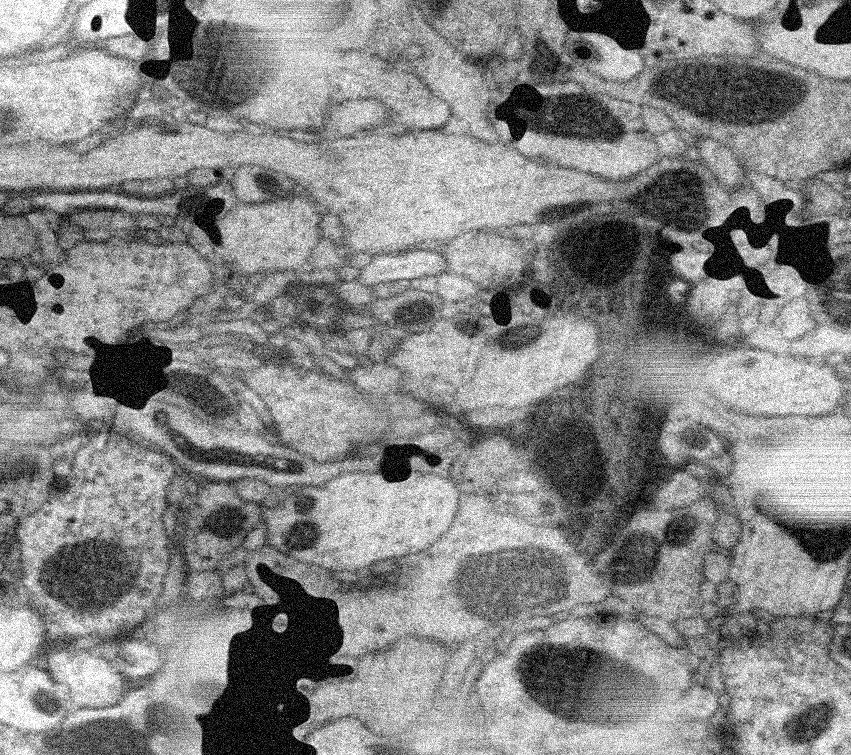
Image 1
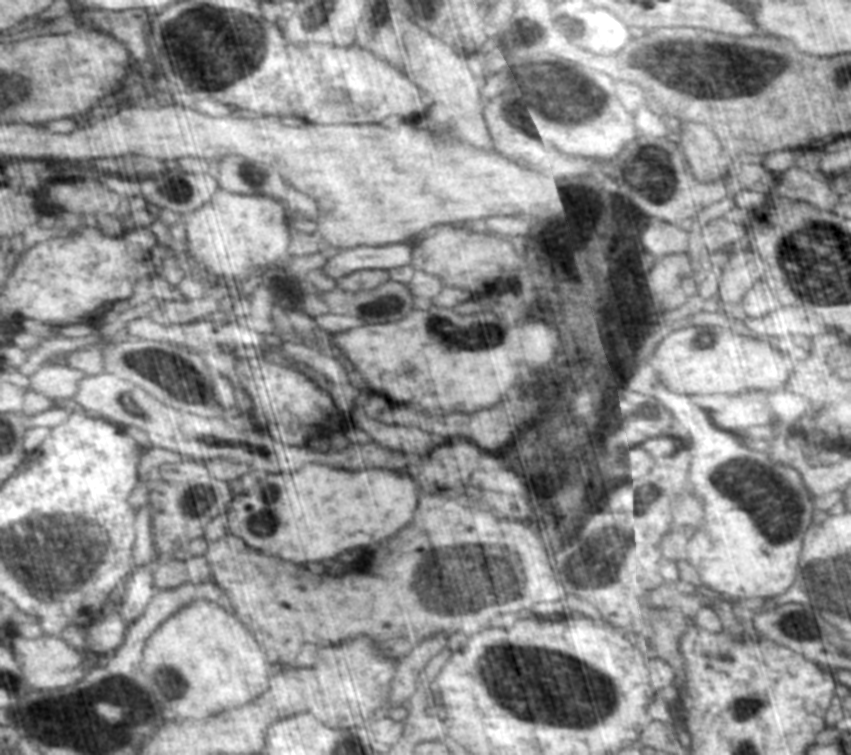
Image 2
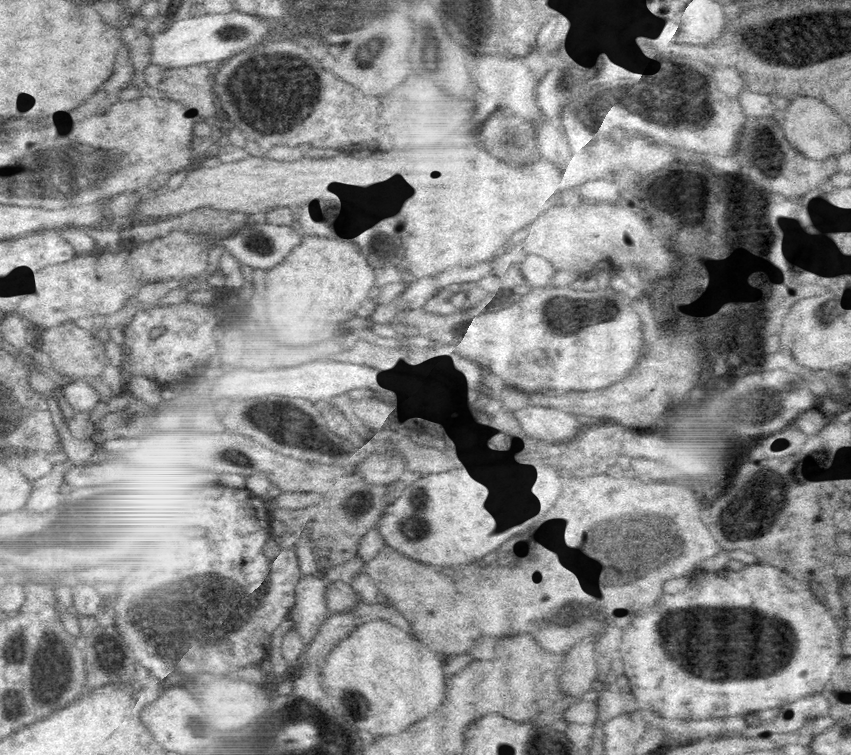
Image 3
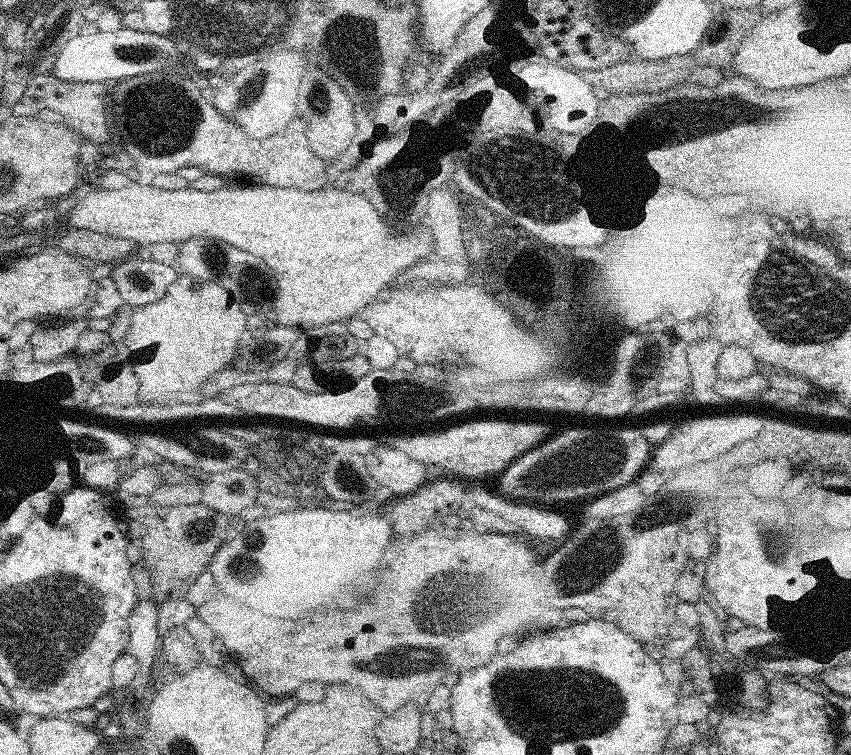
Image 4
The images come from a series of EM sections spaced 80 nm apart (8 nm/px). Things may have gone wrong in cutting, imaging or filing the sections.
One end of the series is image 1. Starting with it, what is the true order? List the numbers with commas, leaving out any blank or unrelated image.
1, 2, 3, 4

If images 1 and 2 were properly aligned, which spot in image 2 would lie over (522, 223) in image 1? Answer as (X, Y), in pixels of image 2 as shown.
(503, 215)

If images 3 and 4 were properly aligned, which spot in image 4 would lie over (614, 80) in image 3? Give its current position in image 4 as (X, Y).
(499, 123)

